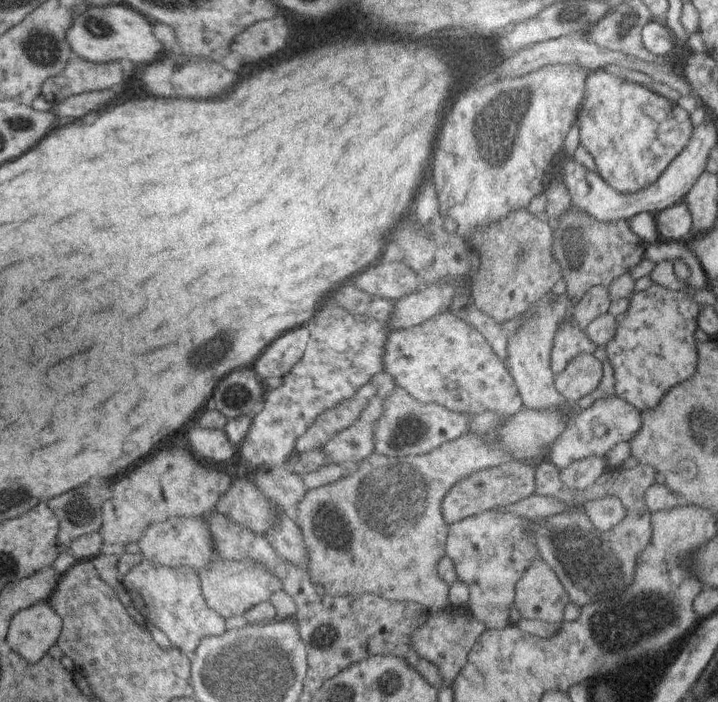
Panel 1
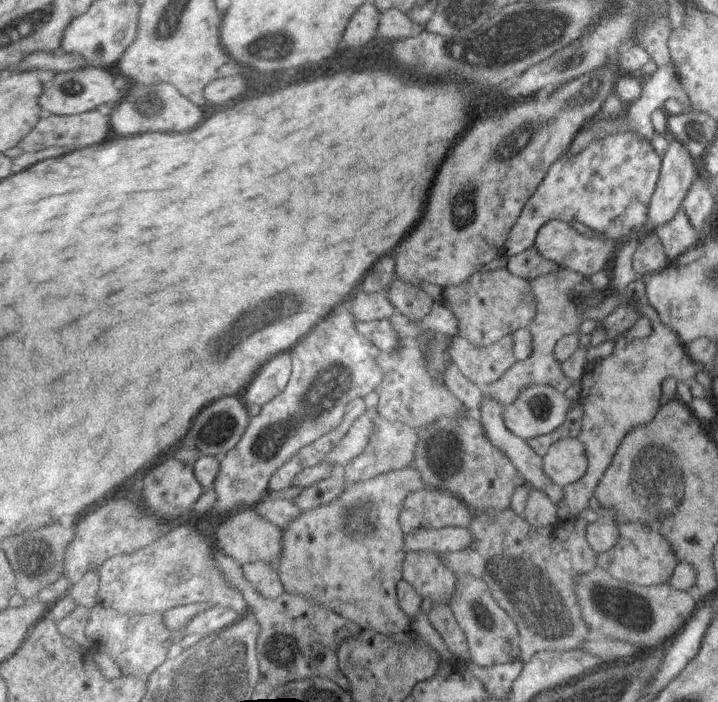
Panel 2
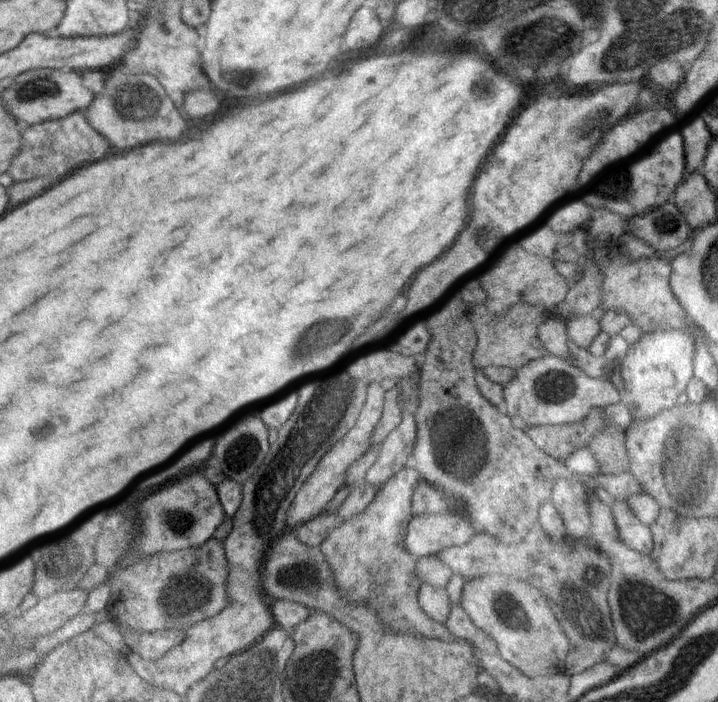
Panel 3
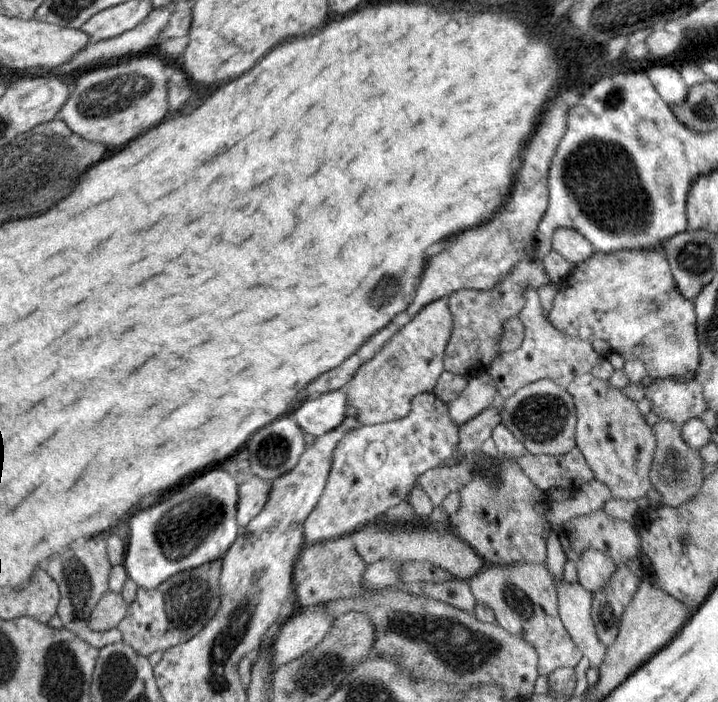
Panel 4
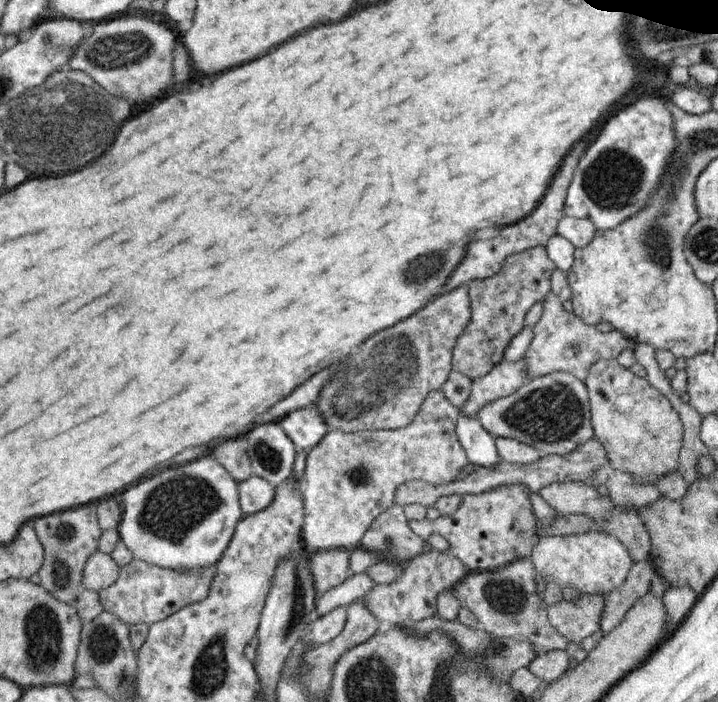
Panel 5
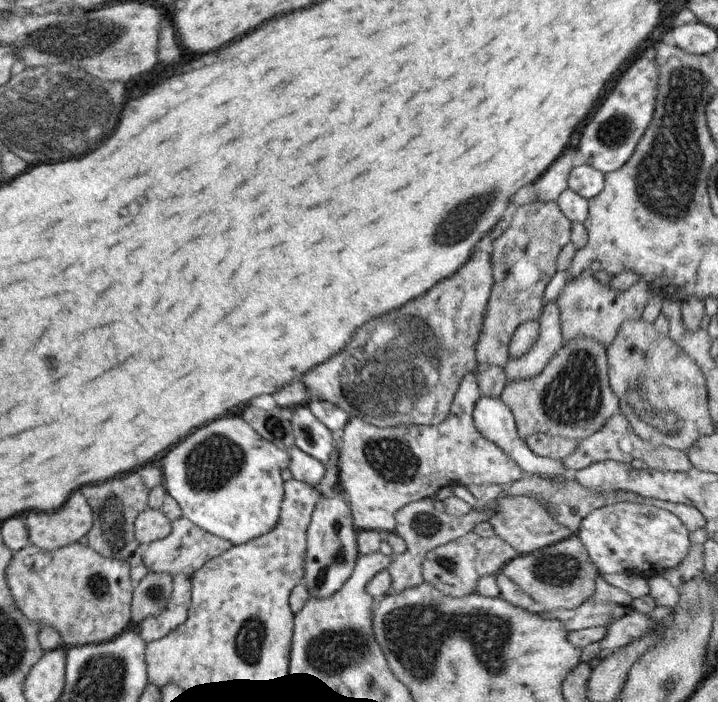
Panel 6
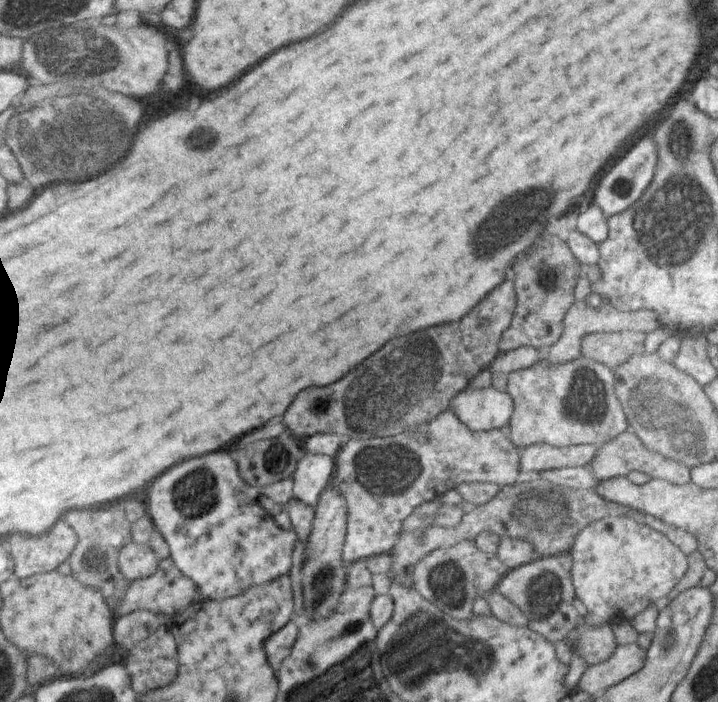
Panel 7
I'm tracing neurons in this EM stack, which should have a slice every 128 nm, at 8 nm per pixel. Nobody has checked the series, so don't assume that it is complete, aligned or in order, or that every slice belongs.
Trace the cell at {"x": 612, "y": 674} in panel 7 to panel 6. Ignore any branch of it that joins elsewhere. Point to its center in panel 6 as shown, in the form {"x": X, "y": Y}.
{"x": 634, "y": 624}

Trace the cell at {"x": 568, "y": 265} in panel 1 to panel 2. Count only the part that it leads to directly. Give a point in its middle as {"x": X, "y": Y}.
{"x": 556, "y": 316}

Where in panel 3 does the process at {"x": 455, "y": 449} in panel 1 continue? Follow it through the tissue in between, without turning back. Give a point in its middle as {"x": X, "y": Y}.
{"x": 368, "y": 557}

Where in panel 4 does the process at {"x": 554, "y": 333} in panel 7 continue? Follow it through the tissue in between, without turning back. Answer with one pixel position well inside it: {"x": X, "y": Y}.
{"x": 477, "y": 314}

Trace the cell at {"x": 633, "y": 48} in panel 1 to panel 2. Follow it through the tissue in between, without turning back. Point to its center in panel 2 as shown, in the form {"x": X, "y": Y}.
{"x": 480, "y": 188}

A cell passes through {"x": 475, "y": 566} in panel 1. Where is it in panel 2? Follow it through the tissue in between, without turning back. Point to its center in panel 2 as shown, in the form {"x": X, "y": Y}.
{"x": 426, "y": 572}

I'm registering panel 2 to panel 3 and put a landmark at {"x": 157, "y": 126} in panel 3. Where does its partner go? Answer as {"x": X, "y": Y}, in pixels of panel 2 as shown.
{"x": 163, "y": 110}

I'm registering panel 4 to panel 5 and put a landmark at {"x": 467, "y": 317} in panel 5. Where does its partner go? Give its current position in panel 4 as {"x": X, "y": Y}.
{"x": 460, "y": 321}

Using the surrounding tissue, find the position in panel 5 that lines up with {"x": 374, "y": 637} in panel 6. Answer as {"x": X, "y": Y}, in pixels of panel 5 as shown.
{"x": 337, "y": 679}

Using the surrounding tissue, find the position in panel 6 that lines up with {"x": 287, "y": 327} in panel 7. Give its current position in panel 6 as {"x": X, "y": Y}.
{"x": 267, "y": 298}

